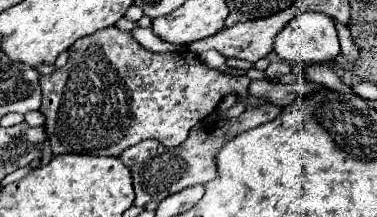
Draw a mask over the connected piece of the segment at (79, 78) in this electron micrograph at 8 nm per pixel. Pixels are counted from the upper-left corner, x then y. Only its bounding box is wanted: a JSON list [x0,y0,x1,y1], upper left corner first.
[40,27,264,155]

